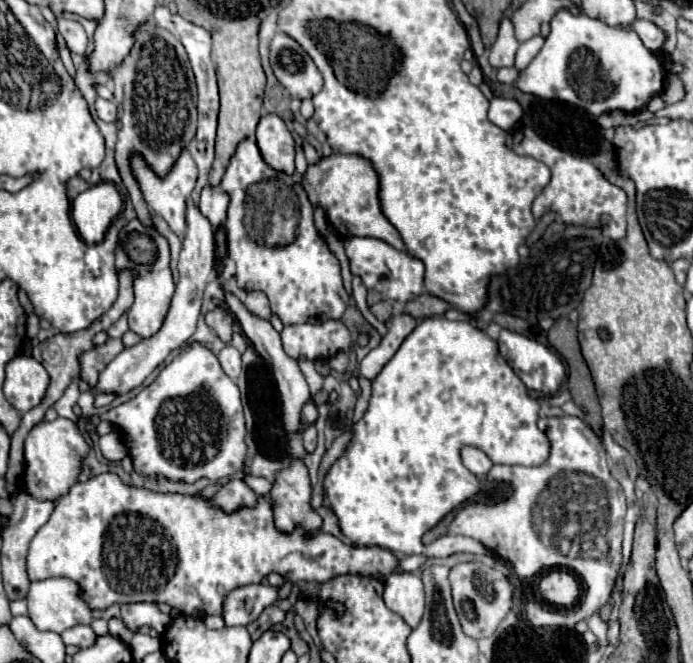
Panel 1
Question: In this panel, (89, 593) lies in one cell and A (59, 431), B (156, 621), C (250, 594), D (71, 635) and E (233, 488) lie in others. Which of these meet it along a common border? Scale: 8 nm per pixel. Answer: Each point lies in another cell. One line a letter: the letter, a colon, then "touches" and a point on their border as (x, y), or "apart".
A: touches (67, 491)
B: touches (139, 602)
C: touches (233, 589)
D: apart
E: touches (232, 512)

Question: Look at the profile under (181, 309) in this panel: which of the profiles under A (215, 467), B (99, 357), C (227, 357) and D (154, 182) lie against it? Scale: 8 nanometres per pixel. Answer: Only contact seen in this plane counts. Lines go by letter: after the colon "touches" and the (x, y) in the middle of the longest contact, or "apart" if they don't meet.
A: touches (183, 345)
B: touches (106, 366)
C: apart
D: touches (185, 218)

